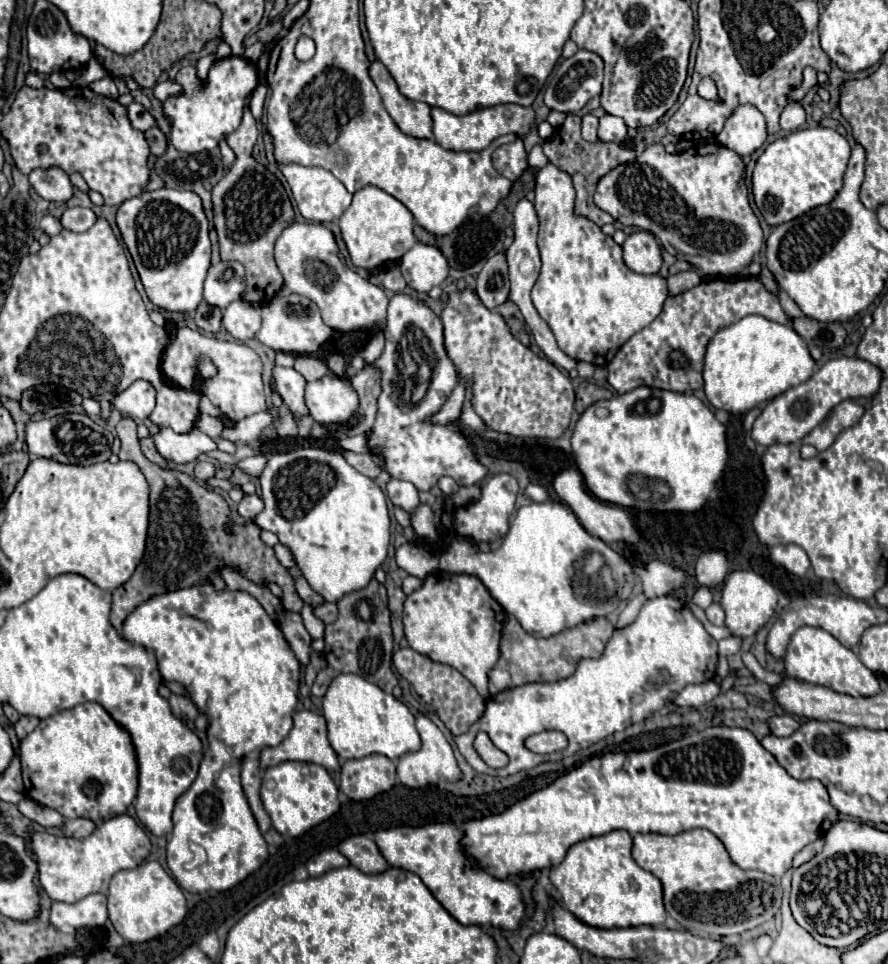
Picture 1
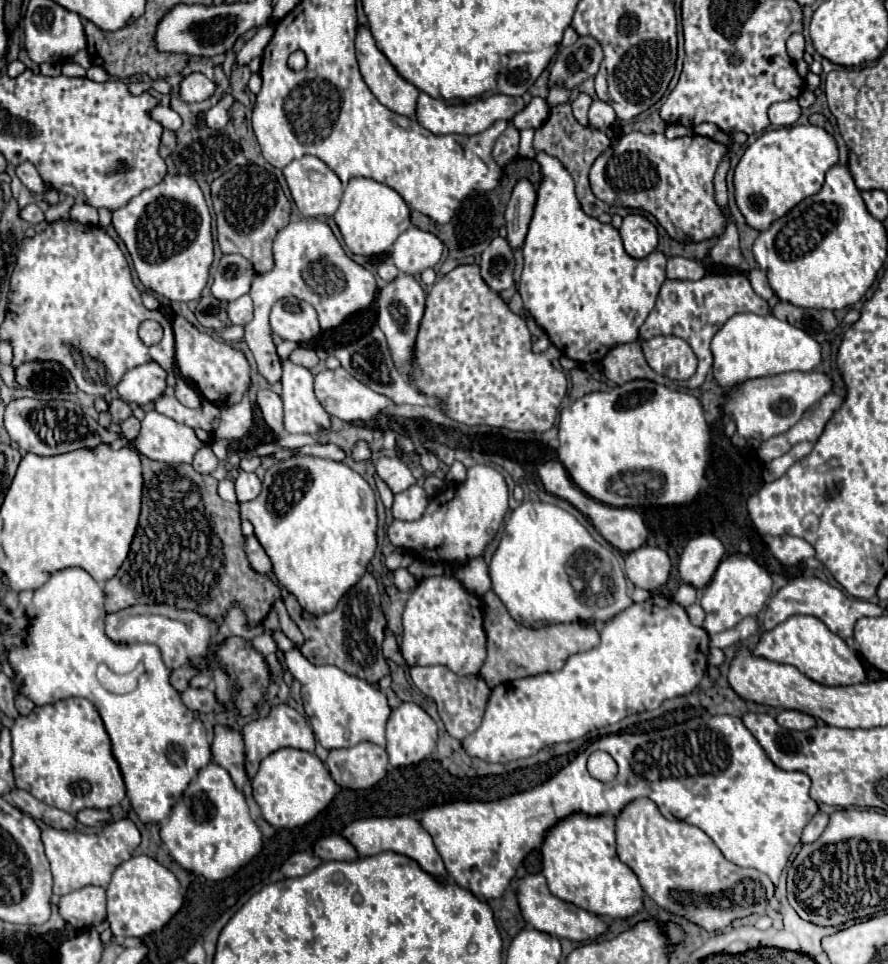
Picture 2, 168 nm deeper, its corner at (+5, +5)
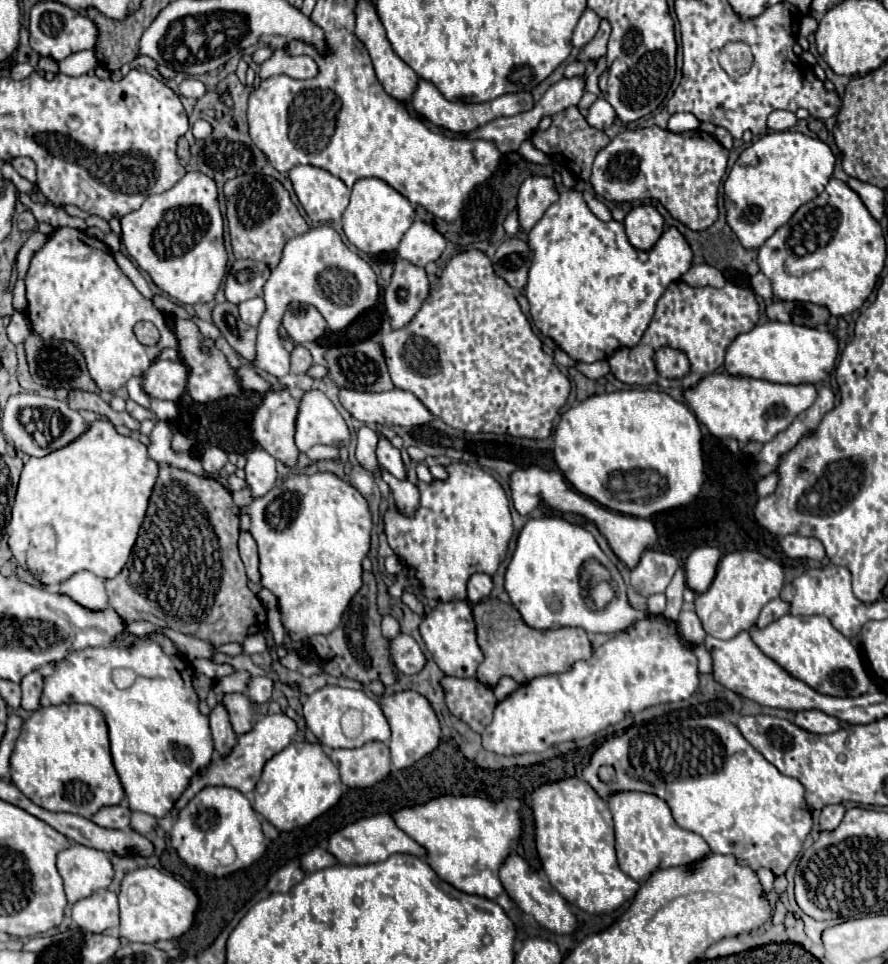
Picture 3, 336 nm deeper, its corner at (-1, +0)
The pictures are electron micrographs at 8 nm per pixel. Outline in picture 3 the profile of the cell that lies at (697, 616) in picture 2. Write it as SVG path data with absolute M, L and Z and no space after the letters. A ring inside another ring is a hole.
M681 612L677 618L677 628L679 634L691 644L701 644L705 640L705 630L701 628L701 622L697 620L695 612Z

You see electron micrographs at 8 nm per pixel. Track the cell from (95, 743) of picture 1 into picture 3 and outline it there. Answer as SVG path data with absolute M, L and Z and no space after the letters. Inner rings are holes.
M59 704L37 708L23 724L9 760L11 782L37 806L51 812L69 812L91 818L99 808L119 804L125 796L119 776L113 768L107 724L103 714L89 704Z

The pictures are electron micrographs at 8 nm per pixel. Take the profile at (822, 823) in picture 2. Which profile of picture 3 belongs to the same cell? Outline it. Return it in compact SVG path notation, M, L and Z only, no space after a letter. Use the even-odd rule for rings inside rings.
M843 804L823 806L821 816L819 816L819 830L833 830L833 828L837 828L837 824L843 820L843 814L845 814L845 806Z

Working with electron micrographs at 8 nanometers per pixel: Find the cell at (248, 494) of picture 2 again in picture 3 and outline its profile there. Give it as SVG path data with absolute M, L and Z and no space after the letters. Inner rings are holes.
M253 448L247 454L247 464L245 464L245 476L247 484L251 486L253 498L259 498L267 494L277 480L277 470L275 470L275 460L261 448Z

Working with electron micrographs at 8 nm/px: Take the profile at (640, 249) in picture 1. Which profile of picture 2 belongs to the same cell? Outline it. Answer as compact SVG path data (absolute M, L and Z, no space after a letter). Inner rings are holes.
M627 215L619 229L625 251L633 259L643 259L657 249L657 229L641 215Z

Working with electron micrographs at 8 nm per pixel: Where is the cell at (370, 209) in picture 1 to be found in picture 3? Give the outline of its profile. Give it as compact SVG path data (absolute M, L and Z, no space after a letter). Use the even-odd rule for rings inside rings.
M361 178L353 184L351 202L343 212L343 232L347 240L361 252L375 256L381 252L395 252L413 220L415 210L405 196L379 178Z

